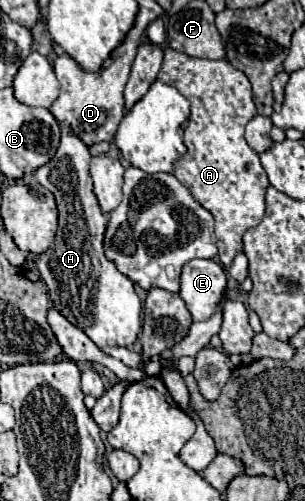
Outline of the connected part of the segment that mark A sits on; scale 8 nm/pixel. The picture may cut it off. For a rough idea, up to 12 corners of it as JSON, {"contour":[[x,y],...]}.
{"contour":[[170,46],[190,102],[174,176],[214,216],[228,268],[270,186],[244,138],[246,74]]}

